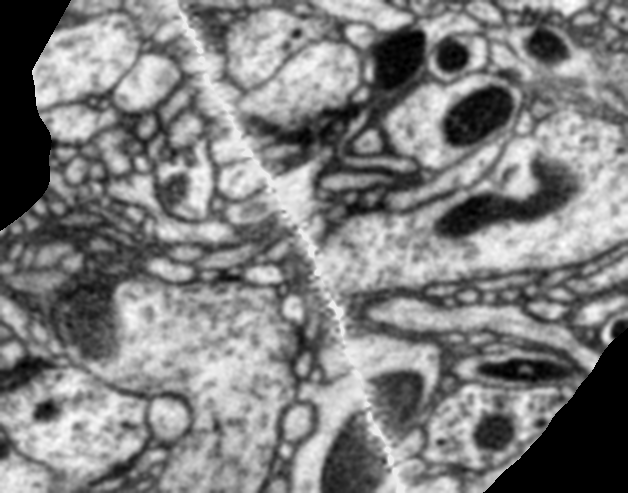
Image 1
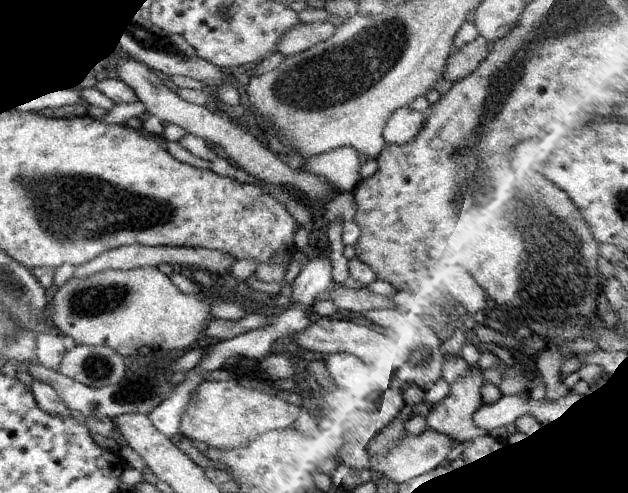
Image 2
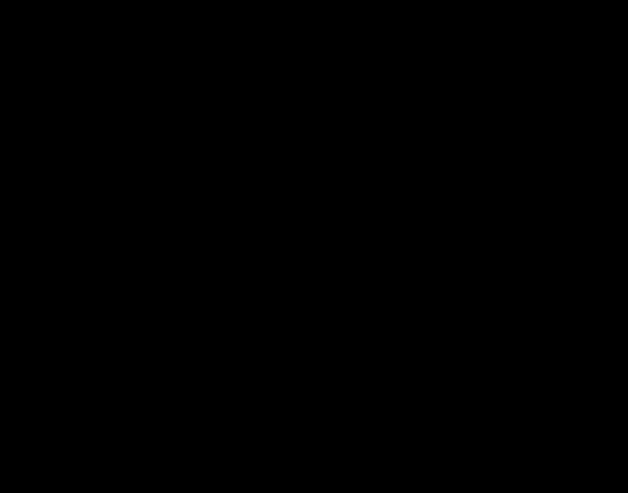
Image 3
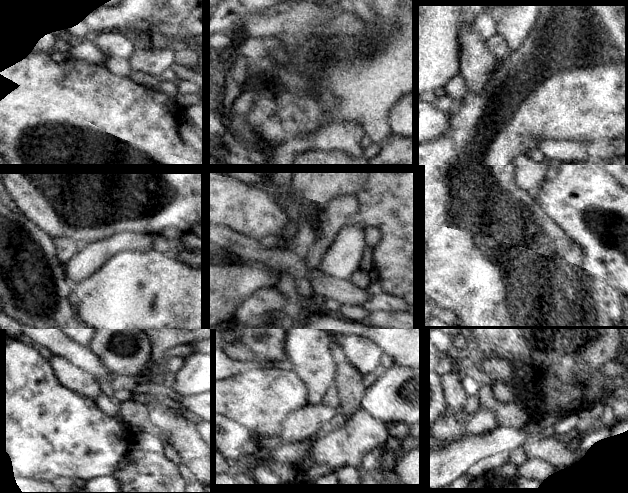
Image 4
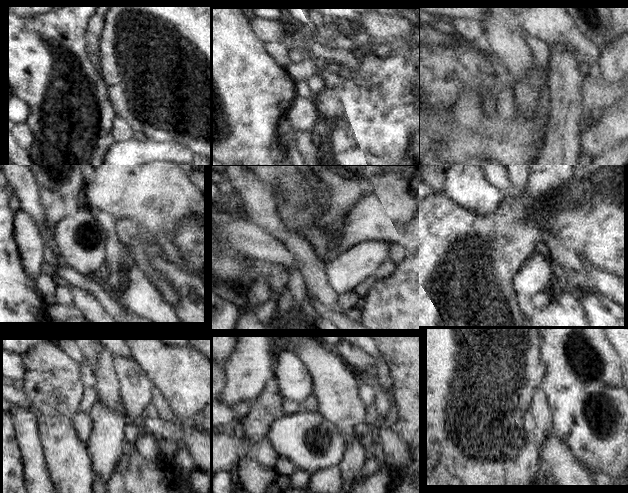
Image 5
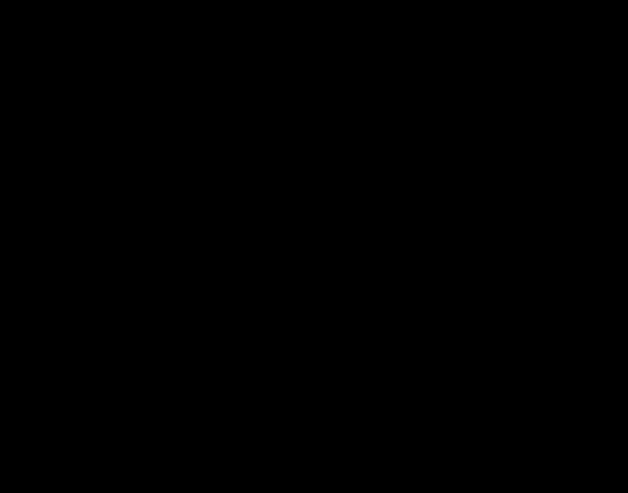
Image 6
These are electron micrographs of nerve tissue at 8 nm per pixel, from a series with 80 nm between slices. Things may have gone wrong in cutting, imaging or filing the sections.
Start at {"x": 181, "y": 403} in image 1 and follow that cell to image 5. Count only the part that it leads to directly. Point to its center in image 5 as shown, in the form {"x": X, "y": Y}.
{"x": 530, "y": 279}

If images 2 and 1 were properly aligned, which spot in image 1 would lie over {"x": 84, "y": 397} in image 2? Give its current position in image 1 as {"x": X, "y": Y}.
{"x": 447, "y": 22}

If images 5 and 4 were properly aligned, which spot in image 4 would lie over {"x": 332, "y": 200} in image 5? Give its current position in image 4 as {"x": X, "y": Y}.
{"x": 297, "y": 203}

